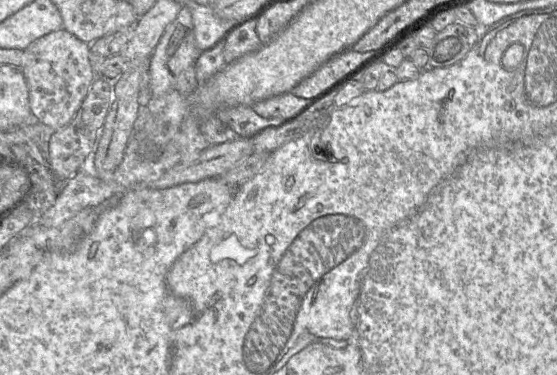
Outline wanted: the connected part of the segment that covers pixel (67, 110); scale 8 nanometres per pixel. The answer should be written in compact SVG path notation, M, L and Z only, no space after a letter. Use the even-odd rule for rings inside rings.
M61 28L32 42L23 50L20 67L29 88L32 118L56 130L75 116L96 78L89 60L90 44Z

